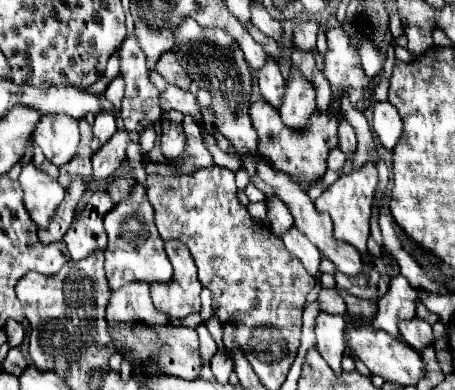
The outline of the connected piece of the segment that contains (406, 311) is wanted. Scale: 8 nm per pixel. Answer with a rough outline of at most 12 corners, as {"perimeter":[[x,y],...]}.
{"perimeter":[[405,276],[391,278],[379,312],[369,324],[397,336],[397,324],[413,318],[419,290]]}

